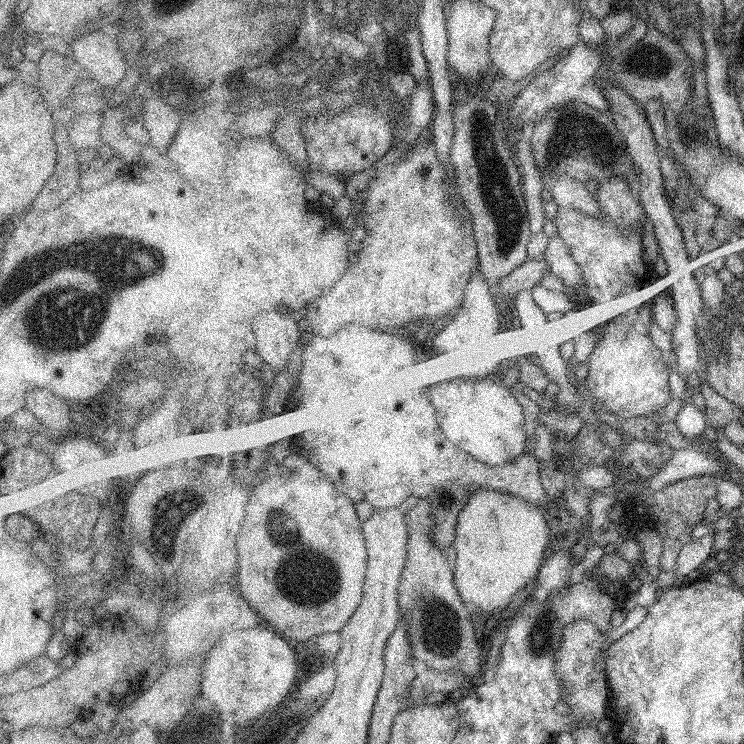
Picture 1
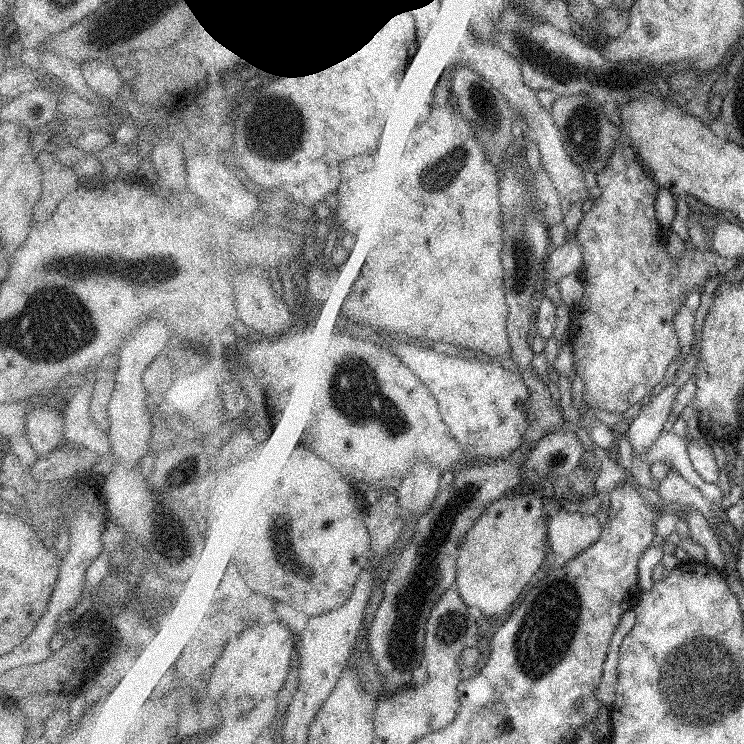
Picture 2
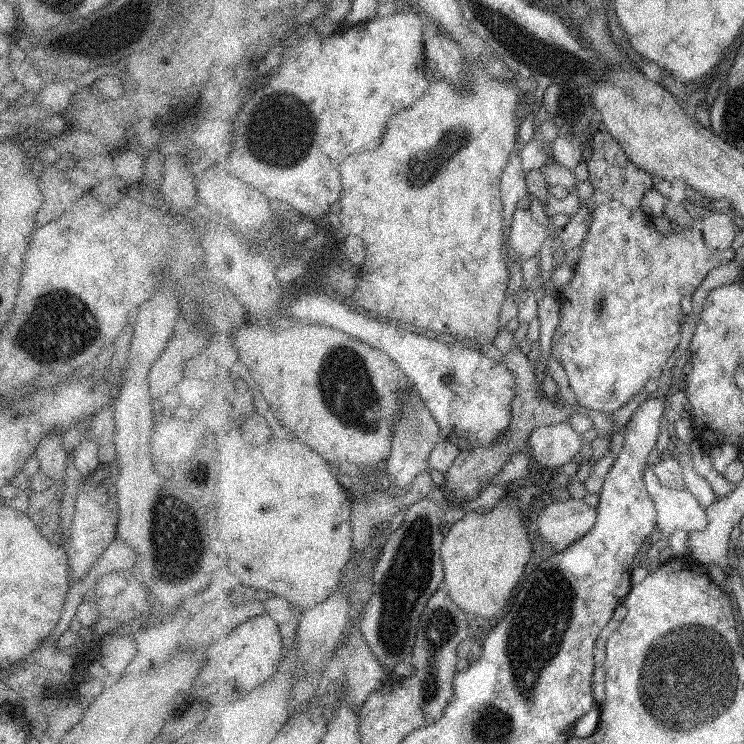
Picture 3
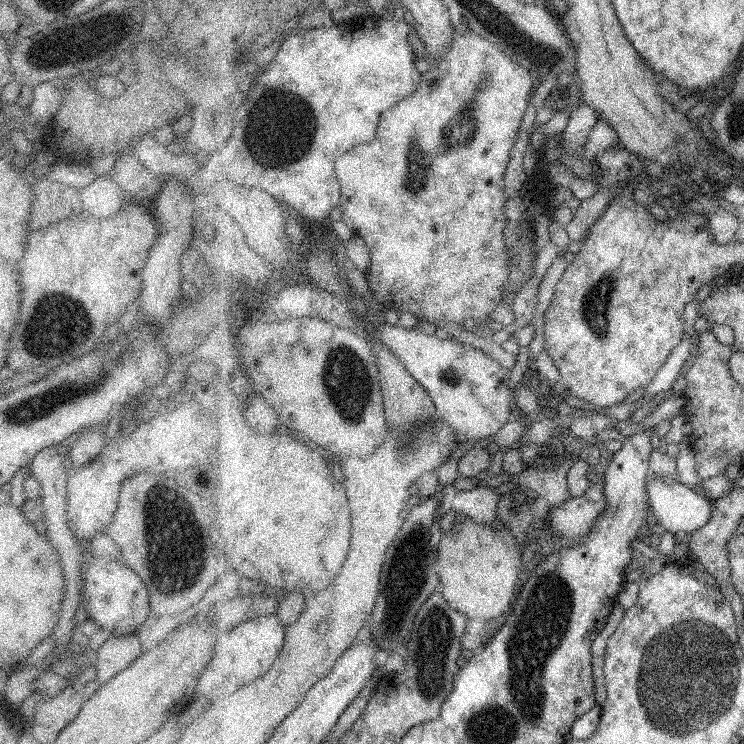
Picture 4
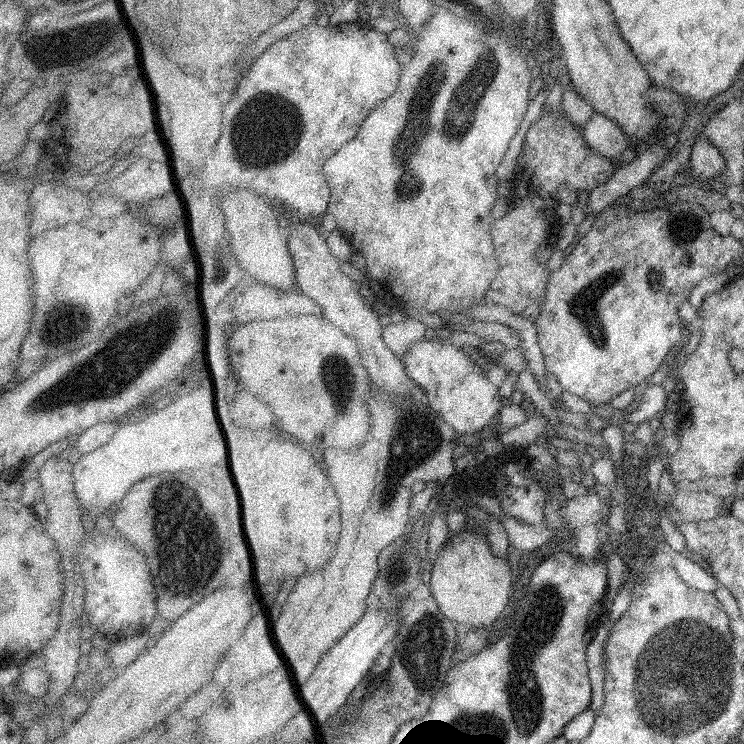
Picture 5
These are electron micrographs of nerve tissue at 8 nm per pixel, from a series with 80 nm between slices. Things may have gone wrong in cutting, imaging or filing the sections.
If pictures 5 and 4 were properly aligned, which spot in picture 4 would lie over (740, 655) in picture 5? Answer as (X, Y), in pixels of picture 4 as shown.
(743, 654)

